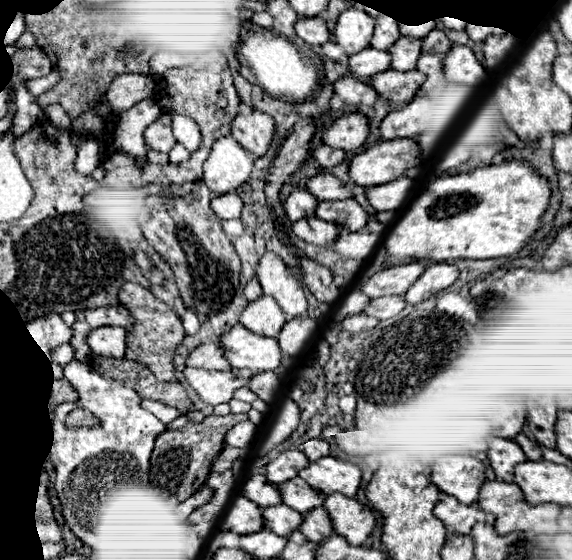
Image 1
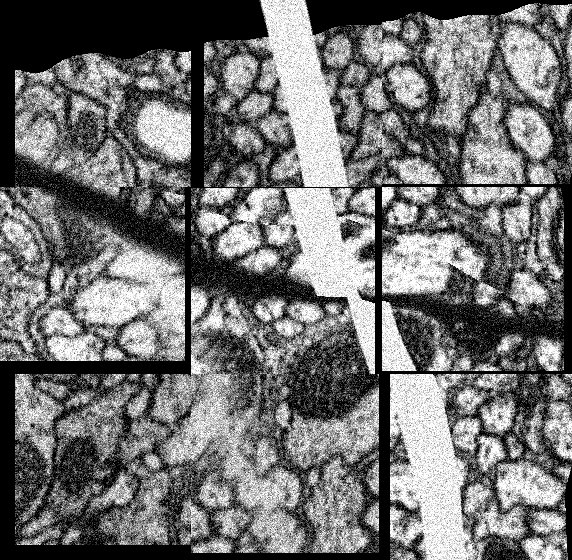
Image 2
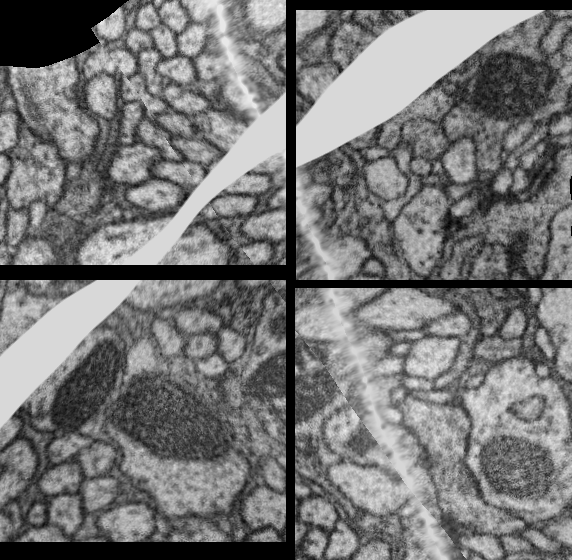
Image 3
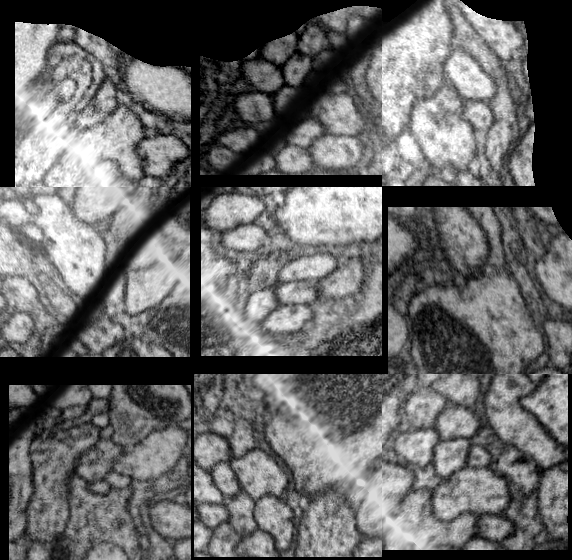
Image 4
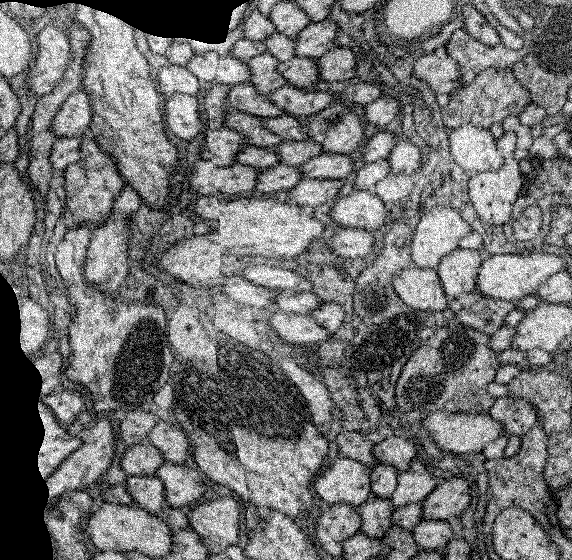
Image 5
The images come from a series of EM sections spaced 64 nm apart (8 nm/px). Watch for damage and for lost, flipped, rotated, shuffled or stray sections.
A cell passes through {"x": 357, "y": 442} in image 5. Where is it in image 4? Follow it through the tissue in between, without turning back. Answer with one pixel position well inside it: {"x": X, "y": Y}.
{"x": 244, "y": 439}

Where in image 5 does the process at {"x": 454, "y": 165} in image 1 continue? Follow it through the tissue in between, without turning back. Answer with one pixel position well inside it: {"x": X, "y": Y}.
{"x": 226, "y": 181}

